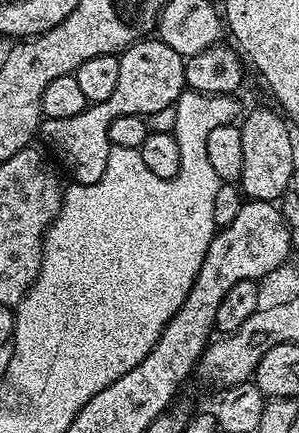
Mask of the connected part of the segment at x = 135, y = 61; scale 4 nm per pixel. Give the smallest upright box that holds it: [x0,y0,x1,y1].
[102,36,186,119]

